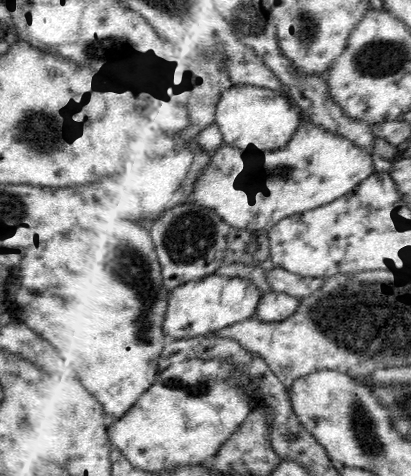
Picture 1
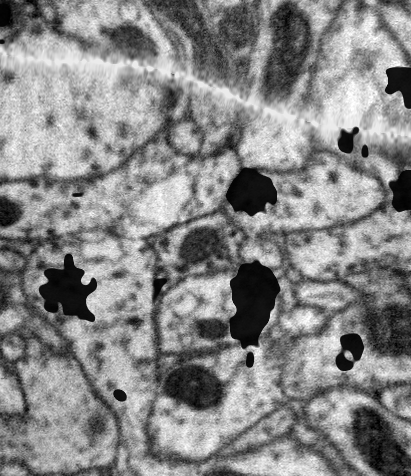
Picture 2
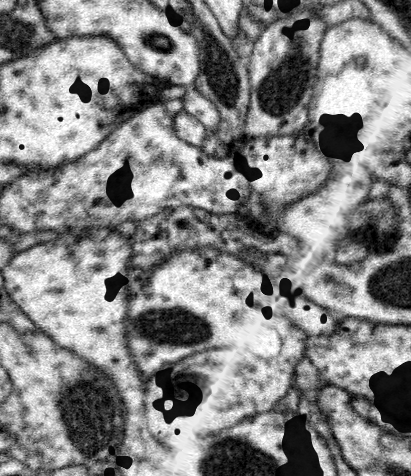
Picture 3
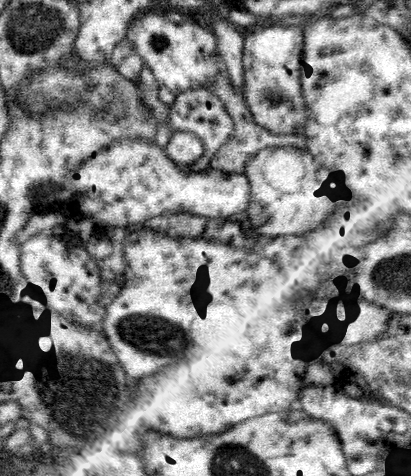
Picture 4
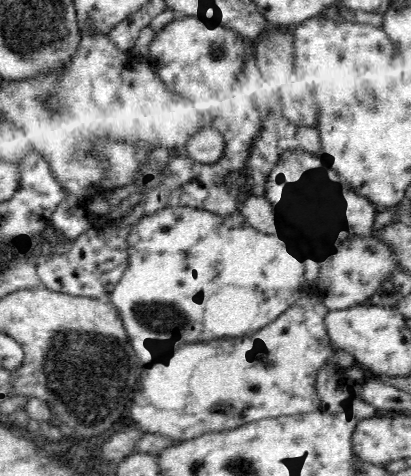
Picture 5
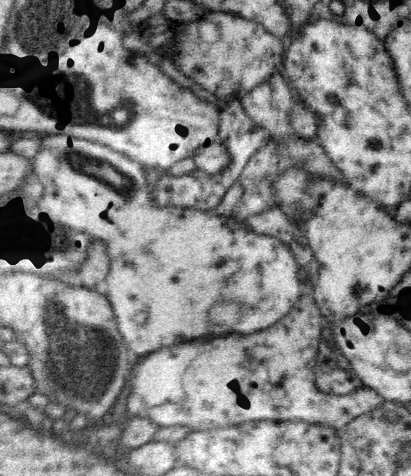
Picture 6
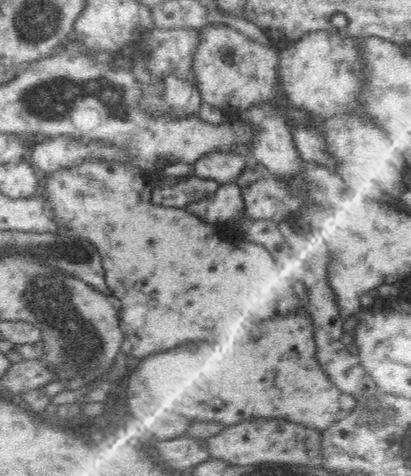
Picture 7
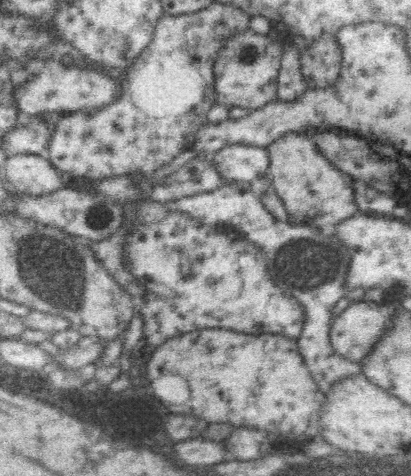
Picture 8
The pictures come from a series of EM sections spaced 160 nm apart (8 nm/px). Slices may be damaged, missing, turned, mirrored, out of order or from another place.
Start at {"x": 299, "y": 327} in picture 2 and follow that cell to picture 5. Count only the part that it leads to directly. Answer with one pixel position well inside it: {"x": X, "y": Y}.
{"x": 377, "y": 337}

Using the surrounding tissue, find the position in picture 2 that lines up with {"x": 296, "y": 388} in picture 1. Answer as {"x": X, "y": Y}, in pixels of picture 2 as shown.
{"x": 298, "y": 398}

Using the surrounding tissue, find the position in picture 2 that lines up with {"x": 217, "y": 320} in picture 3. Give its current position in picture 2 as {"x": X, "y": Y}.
{"x": 223, "y": 317}

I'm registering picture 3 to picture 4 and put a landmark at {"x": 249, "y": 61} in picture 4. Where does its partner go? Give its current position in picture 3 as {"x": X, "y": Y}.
{"x": 262, "y": 62}

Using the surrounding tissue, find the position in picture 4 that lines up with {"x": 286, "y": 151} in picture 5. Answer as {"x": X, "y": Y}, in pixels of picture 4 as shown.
{"x": 276, "y": 161}

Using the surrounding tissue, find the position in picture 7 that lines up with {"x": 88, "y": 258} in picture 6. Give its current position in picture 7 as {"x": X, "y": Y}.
{"x": 82, "y": 263}

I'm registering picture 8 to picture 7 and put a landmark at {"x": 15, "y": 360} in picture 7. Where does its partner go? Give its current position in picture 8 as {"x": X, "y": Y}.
{"x": 21, "y": 354}

